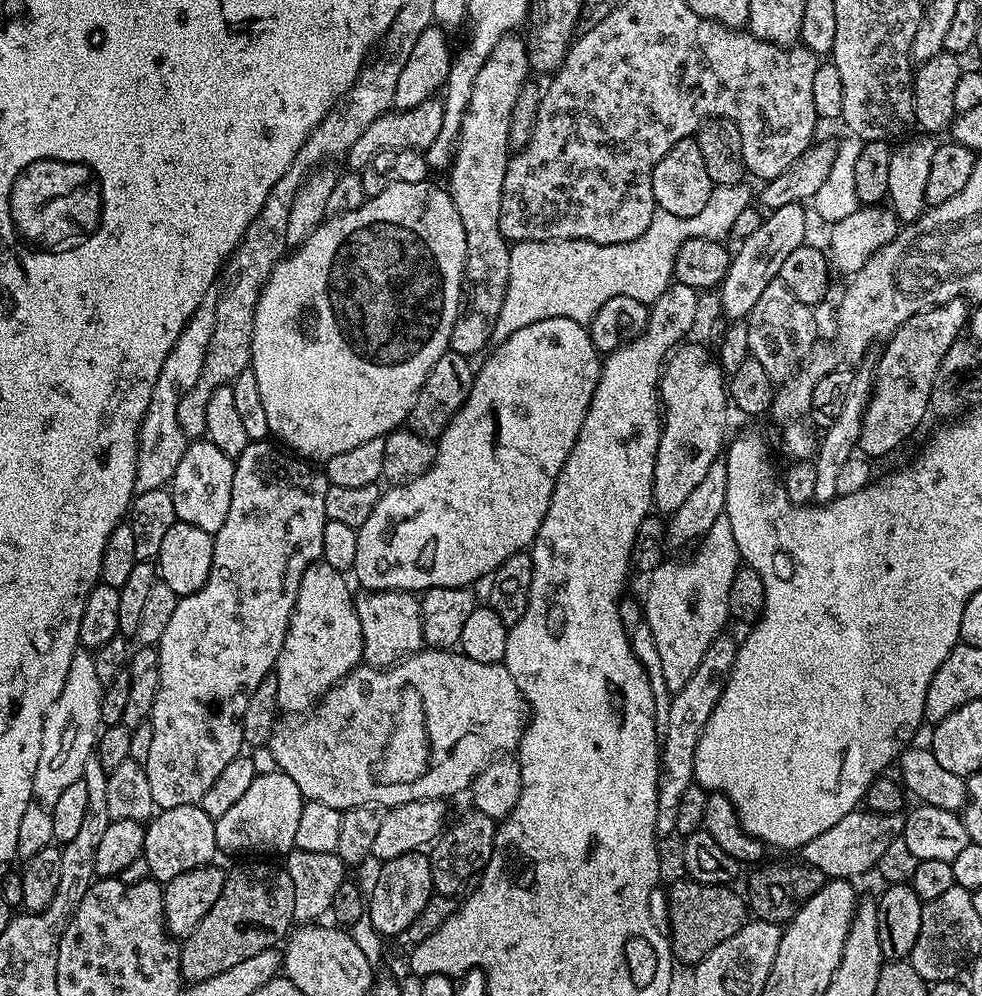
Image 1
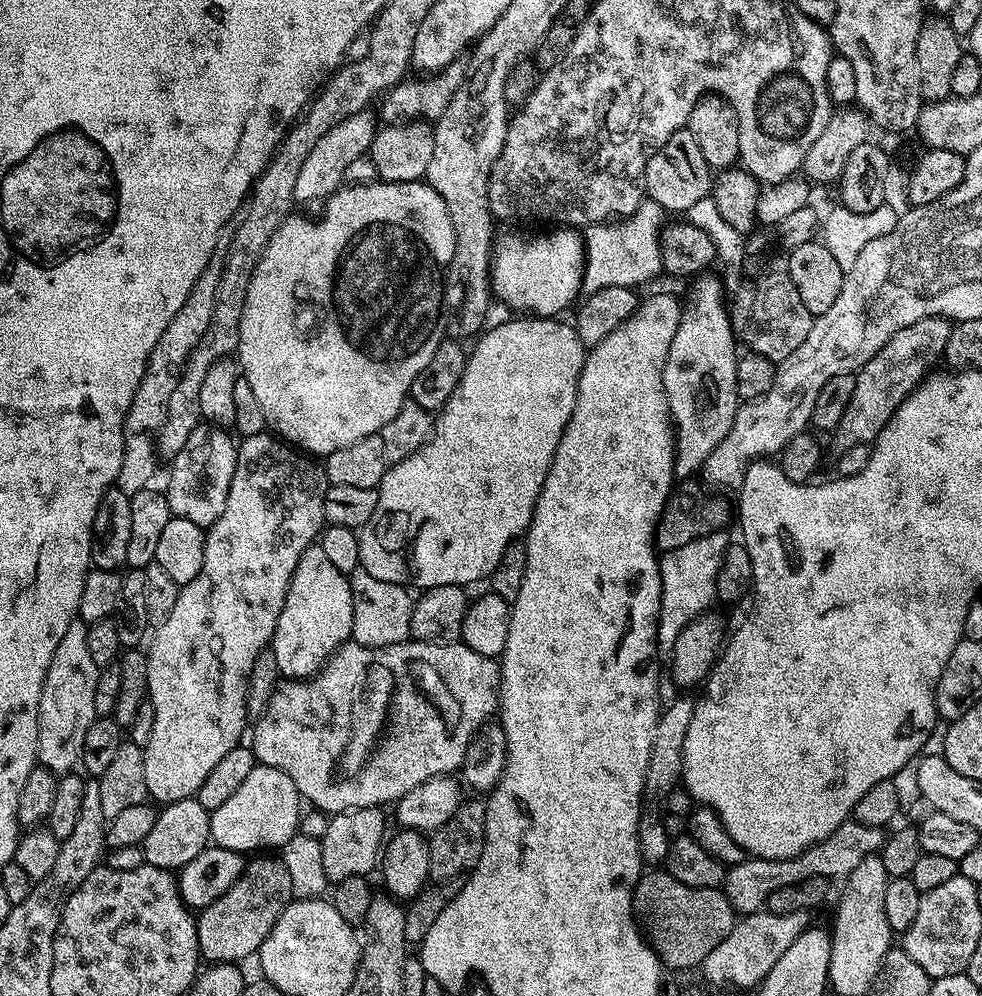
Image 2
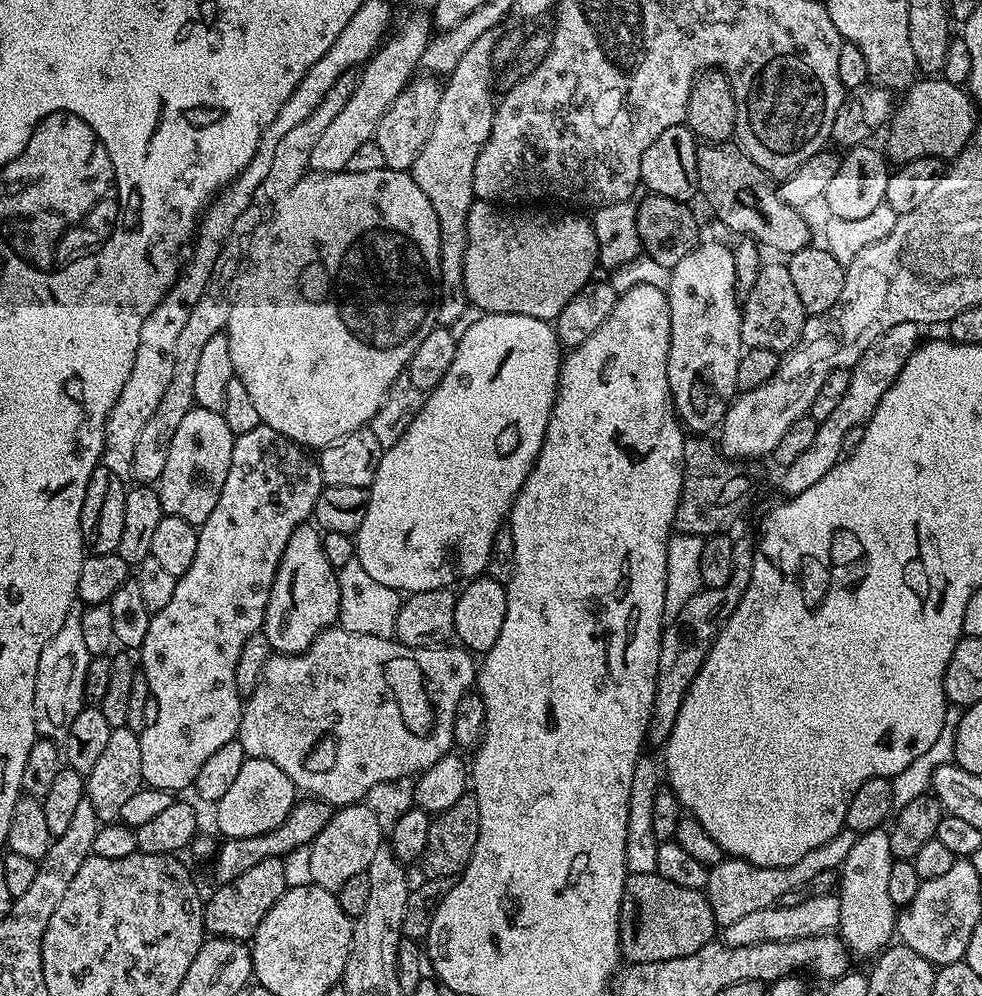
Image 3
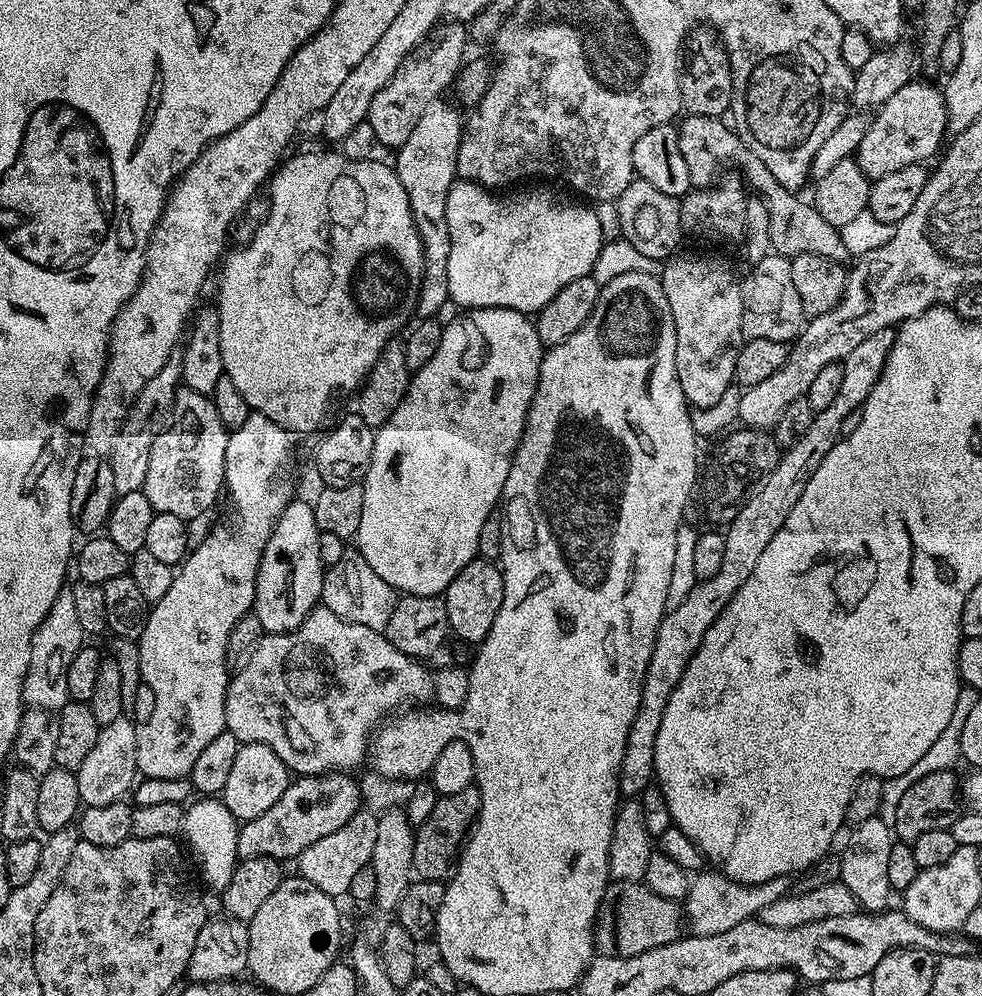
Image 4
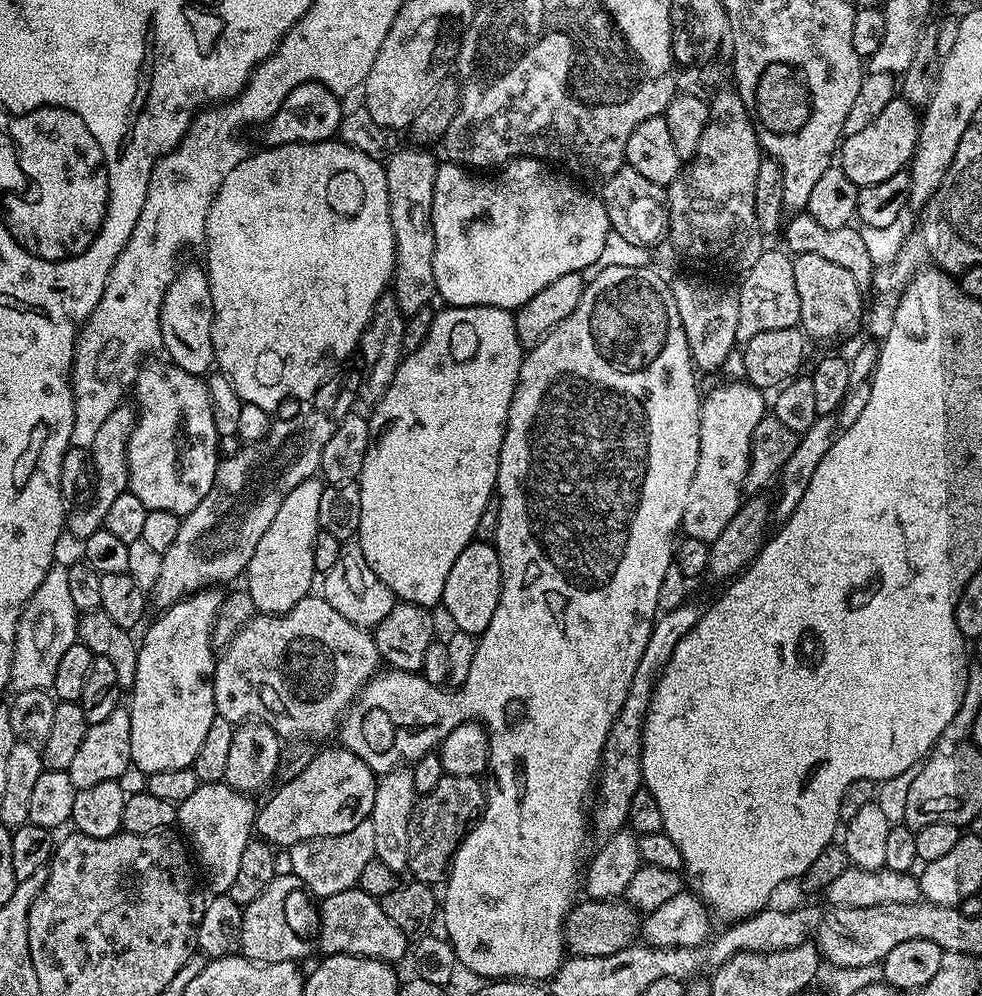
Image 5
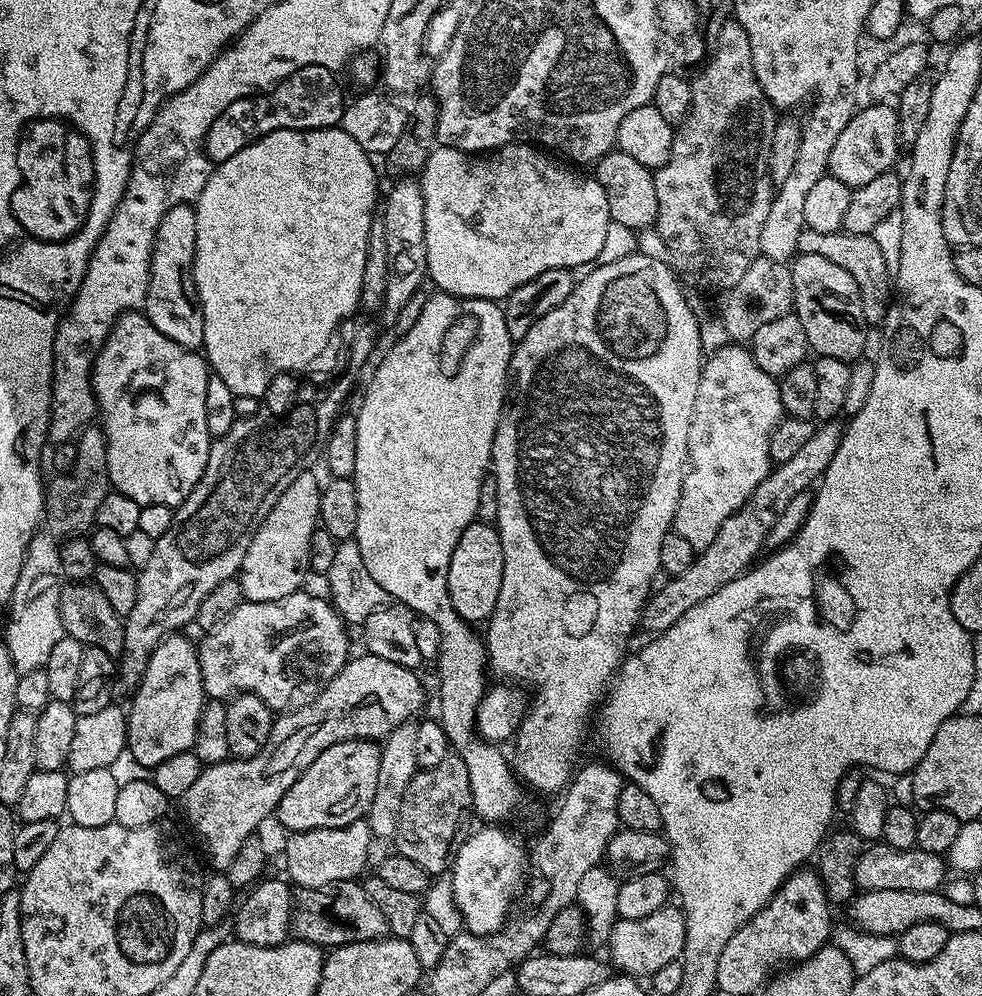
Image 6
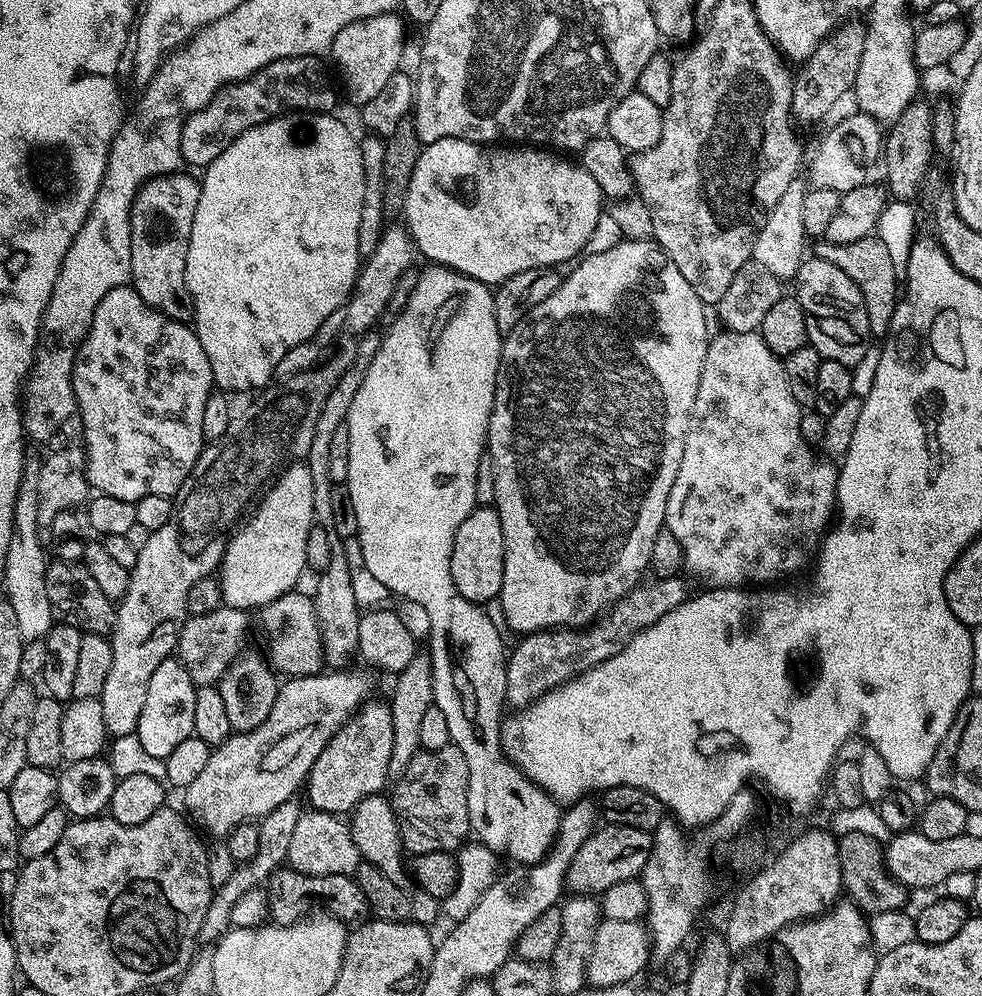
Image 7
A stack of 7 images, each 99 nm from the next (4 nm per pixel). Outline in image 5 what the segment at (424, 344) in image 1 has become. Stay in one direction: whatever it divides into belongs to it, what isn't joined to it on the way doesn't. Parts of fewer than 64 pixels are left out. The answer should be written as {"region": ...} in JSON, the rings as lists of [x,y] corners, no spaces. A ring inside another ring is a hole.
{"region":[[[333,138],[326,142],[318,142],[317,144],[278,144],[265,147],[263,150],[265,152],[253,151],[250,155],[246,156],[244,161],[238,166],[234,166],[234,170],[230,170],[230,174],[226,174],[226,178],[222,182],[218,194],[212,199],[210,214],[206,218],[204,240],[206,241],[206,245],[208,244],[208,264],[206,263],[206,271],[208,273],[208,285],[210,286],[210,298],[212,299],[212,341],[214,342],[214,350],[216,351],[216,364],[218,365],[219,371],[230,378],[230,382],[234,386],[234,390],[240,400],[244,401],[246,404],[262,406],[262,410],[266,410],[269,414],[272,414],[275,413],[275,408],[278,407],[283,400],[288,400],[291,396],[296,400],[308,400],[312,395],[315,397],[317,393],[321,391],[320,383],[327,378],[328,371],[330,371],[339,360],[344,360],[351,352],[353,355],[353,353],[357,351],[362,334],[374,314],[374,306],[379,302],[380,297],[385,295],[387,288],[384,287],[386,287],[387,284],[389,287],[389,285],[393,283],[396,270],[396,243],[394,242],[394,230],[390,226],[390,198],[388,197],[388,187],[386,186],[384,164],[381,163],[377,157],[368,156],[362,150],[351,148],[349,144],[344,143],[344,141],[339,138]]]}

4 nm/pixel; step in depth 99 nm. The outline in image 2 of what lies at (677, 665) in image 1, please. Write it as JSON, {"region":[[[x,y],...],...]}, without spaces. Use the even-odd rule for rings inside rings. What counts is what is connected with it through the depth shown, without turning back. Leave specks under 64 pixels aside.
{"region":[[[727,531],[711,532],[678,550],[670,550],[659,557],[660,562],[660,613],[656,616],[656,647],[664,654],[671,653],[674,638],[684,627],[699,616],[705,615],[716,600],[718,566],[730,543]]]}

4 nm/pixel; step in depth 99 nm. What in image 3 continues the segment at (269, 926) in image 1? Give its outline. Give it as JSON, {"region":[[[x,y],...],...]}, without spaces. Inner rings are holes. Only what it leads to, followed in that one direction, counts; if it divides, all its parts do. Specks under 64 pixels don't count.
{"region":[[[279,856],[266,858],[255,866],[250,866],[246,874],[238,874],[238,878],[221,883],[219,887],[212,897],[207,897],[204,905],[205,929],[213,936],[251,941],[262,918],[266,918],[270,906],[274,906],[274,902],[282,898],[285,888],[288,887],[283,859]]]}

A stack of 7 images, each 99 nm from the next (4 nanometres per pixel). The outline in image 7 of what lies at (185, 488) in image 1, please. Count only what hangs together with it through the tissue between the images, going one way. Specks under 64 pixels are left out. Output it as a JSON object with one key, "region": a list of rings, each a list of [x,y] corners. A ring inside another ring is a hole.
{"region":[[[131,286],[110,290],[106,294],[106,298],[102,298],[102,302],[98,302],[88,332],[76,353],[76,361],[72,367],[72,389],[76,399],[78,420],[80,416],[80,424],[84,427],[82,444],[87,456],[86,475],[89,485],[101,496],[122,498],[133,502],[142,499],[145,494],[175,497],[182,482],[186,482],[190,470],[196,465],[196,459],[206,447],[206,441],[202,434],[202,410],[206,407],[208,397],[214,391],[210,358],[206,358],[206,350],[202,350],[202,342],[197,338],[195,331],[185,321],[170,318],[158,309],[149,306]]]}

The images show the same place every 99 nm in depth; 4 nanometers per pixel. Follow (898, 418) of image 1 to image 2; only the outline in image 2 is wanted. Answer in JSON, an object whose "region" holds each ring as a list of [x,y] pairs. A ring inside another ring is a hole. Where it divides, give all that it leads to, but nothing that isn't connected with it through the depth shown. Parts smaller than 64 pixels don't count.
{"region":[[[942,316],[922,318],[912,325],[898,330],[855,373],[854,395],[834,430],[837,449],[843,450],[859,444],[871,445],[878,438],[878,434],[890,422],[890,418],[898,410],[898,406],[924,381],[924,377],[933,371],[935,360],[939,361],[944,354],[944,347],[950,338],[952,324]]]}

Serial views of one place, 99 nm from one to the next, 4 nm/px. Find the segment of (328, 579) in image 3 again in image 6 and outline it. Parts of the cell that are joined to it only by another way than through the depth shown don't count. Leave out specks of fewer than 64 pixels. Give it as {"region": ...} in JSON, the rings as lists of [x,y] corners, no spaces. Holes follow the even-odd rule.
{"region":[[[309,470],[298,474],[286,494],[274,502],[270,514],[258,526],[253,534],[246,556],[238,573],[240,588],[244,591],[245,601],[279,602],[290,594],[305,587],[304,575],[309,575],[308,559],[310,558],[310,538],[318,527],[320,519],[321,481],[316,481],[315,471]]]}

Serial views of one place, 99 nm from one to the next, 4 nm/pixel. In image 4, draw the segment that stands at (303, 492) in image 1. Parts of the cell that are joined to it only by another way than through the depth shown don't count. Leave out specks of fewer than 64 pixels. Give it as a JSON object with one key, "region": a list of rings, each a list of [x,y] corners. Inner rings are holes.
{"region":[[[249,411],[246,423],[228,433],[224,459],[224,488],[232,499],[232,513],[225,524],[220,524],[200,545],[193,547],[175,569],[170,590],[156,604],[151,605],[148,621],[138,641],[141,656],[141,678],[152,691],[152,713],[148,721],[136,729],[138,758],[136,771],[141,777],[178,778],[191,773],[194,761],[203,748],[226,731],[226,690],[230,669],[226,650],[230,630],[250,611],[256,602],[256,579],[262,552],[272,536],[276,520],[297,495],[292,484],[280,484],[292,468],[293,437],[282,426],[270,422],[260,412]]]}

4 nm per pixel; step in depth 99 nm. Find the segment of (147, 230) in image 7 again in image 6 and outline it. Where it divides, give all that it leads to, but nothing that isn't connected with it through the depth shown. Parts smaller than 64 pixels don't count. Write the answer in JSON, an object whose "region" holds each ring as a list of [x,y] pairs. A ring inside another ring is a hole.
{"region":[[[175,204],[162,218],[156,231],[156,241],[152,247],[152,261],[148,267],[148,296],[145,298],[142,311],[155,328],[162,330],[170,342],[178,342],[178,346],[199,349],[204,342],[204,315],[200,309],[200,301],[196,298],[196,287],[192,285],[190,273],[196,249],[196,210],[187,204]]]}

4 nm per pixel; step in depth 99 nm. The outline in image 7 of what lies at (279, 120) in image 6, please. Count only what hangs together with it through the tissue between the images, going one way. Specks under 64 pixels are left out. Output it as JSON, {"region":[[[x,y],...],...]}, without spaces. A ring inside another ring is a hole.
{"region":[[[287,56],[262,66],[246,80],[235,80],[232,84],[219,88],[205,108],[199,112],[191,112],[184,120],[180,135],[181,161],[185,165],[193,164],[197,170],[203,170],[210,162],[214,162],[214,158],[218,158],[218,154],[222,154],[226,146],[230,146],[230,142],[234,142],[234,138],[238,138],[247,128],[252,128],[255,124],[273,120],[275,116],[289,112],[331,113],[335,109],[332,107],[336,104],[336,92],[332,89],[332,84],[328,81],[320,62],[315,56]]]}

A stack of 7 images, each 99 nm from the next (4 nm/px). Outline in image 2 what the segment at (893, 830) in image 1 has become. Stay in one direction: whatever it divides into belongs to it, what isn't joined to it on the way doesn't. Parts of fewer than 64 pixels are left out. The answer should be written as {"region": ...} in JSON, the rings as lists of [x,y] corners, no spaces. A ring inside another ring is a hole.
{"region":[[[849,818],[842,826],[838,826],[838,830],[834,830],[834,834],[810,846],[801,856],[795,856],[789,860],[745,858],[742,863],[731,865],[724,873],[722,890],[728,896],[728,901],[732,903],[732,908],[737,914],[759,912],[767,905],[770,894],[774,894],[774,890],[782,886],[790,886],[794,882],[802,882],[806,878],[819,876],[848,877],[854,870],[854,866],[862,862],[862,858],[879,853],[885,839],[885,829],[866,826],[860,824],[855,818]]]}

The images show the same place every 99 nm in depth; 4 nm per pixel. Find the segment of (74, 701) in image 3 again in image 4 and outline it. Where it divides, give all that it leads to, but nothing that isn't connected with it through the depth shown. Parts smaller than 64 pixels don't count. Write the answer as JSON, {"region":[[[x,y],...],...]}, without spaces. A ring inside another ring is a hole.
{"region":[[[71,590],[62,591],[58,594],[58,598],[54,598],[54,606],[50,606],[46,618],[32,636],[30,666],[22,682],[22,698],[29,709],[40,709],[56,714],[70,703],[66,670],[70,662],[74,662],[74,654],[78,654],[78,650],[85,647],[85,644],[86,635],[81,623],[78,622],[74,594]]]}

